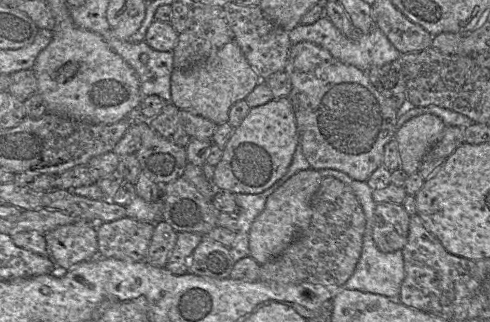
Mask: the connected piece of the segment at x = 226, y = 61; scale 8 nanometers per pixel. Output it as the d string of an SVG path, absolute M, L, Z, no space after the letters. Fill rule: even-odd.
M232 39L204 61L187 69L172 70L171 103L179 110L193 112L217 125L224 124L228 121L231 106L237 101L244 100L260 81L260 76Z

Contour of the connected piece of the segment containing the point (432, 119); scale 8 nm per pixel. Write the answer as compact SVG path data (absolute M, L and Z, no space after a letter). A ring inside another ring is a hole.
M422 114L409 119L397 129L394 140L398 145L400 168L408 175L418 172L422 160L432 146L440 139L445 127L444 122L436 115Z

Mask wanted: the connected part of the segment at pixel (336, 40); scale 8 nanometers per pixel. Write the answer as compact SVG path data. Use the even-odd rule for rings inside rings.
M325 14L313 24L299 24L289 31L288 34L292 45L298 42L314 43L326 49L339 61L356 66L362 71L369 66L377 66L380 68L389 62L399 59L401 56L401 53L392 45L379 28L374 27L368 33L359 33L356 38L349 38L344 35Z

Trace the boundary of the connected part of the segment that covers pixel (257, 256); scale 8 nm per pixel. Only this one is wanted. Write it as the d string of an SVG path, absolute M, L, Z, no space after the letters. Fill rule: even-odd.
M312 168L299 171L277 188L266 200L263 211L255 218L250 229L250 257L263 265L281 254L302 232L312 217L312 199L323 177Z

